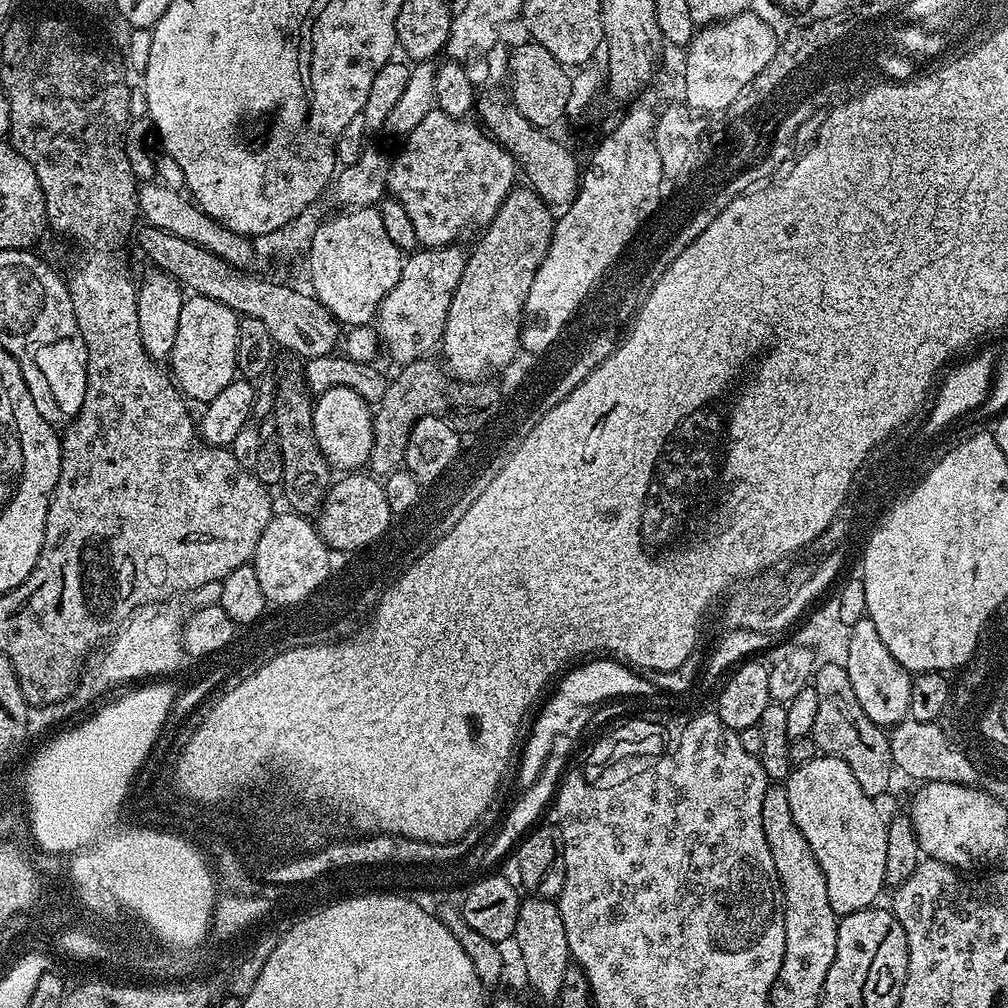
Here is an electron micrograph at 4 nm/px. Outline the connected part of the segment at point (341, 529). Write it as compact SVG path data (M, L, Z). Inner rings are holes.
M344 474L331 485L325 494L319 511L324 517L315 517L315 522L323 525L324 542L329 549L340 551L340 554L358 550L364 541L372 540L373 536L389 531L393 523L394 514L386 502L384 485L375 475L360 476L364 474Z

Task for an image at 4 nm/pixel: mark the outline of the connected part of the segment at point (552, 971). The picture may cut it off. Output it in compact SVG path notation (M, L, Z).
M525 895L520 902L514 945L524 963L528 984L544 1000L555 1001L562 990L562 978L570 967L570 953L566 942L566 926L562 926L560 905L547 896Z

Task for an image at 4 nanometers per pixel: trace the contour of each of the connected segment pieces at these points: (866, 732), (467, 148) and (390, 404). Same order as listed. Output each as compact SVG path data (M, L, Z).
M821 663L814 673L814 687L818 694L818 714L814 718L811 738L817 749L825 756L837 756L846 762L864 793L880 798L891 786L894 775L889 733L866 718L866 710L858 706L854 686L850 686L850 674L846 674L843 664Z
M434 110L430 114L426 114L428 120L418 122L418 126L414 126L412 132L407 133L404 144L404 149L401 150L397 156L391 157L388 165L388 187L387 191L390 193L391 199L396 200L406 210L406 214L410 214L410 222L414 222L414 230L418 234L421 245L424 248L444 248L448 244L457 243L467 228L477 228L483 230L488 227L488 224L494 218L494 214L498 214L498 210L502 206L502 202L512 192L514 185L517 183L516 174L518 176L518 165L515 157L511 155L506 149L502 147L499 141L492 138L487 131L479 123L471 124L471 119L457 118L454 116L447 116L445 112Z
M432 358L415 360L403 365L400 372L388 381L388 389L379 404L375 405L372 417L372 429L374 430L374 442L370 450L370 458L367 467L371 469L377 477L383 478L397 471L404 463L406 446L410 438L410 430L422 418L427 416L437 416L442 418L442 410L446 408L446 390L444 381L441 380L445 369L432 361Z

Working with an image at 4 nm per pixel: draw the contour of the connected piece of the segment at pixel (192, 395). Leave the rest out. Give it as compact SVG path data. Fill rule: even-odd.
M195 294L189 295L182 306L182 314L178 314L178 334L174 337L174 350L170 357L171 375L174 383L189 401L207 402L218 398L230 382L237 379L236 371L236 339L238 338L238 317L230 306L222 306L222 302L214 302L214 298L206 298Z

